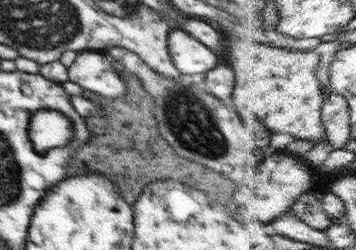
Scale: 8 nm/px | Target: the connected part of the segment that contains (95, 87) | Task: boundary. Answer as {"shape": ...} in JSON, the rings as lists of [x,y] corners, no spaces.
{"shape":[[[85,51],[78,53],[67,67],[68,81],[80,85],[84,91],[101,97],[117,99],[125,93],[125,82],[110,63],[112,58],[105,52]]]}

